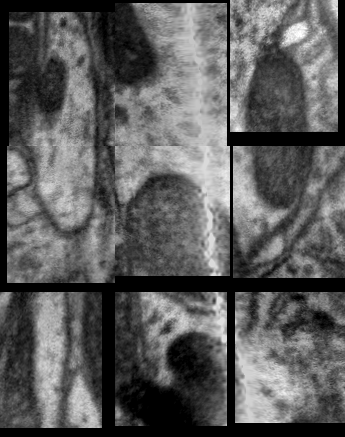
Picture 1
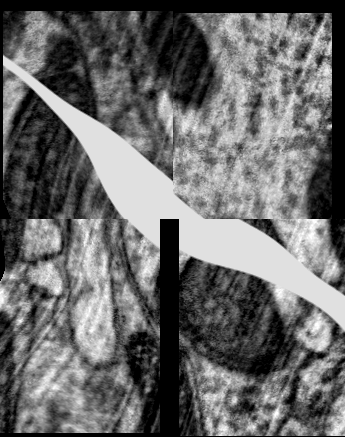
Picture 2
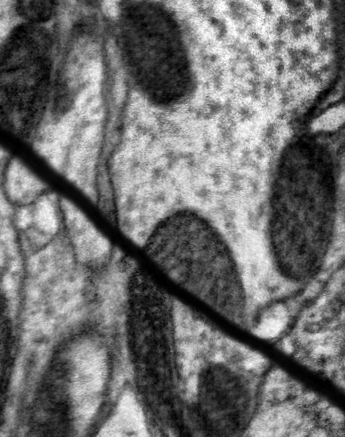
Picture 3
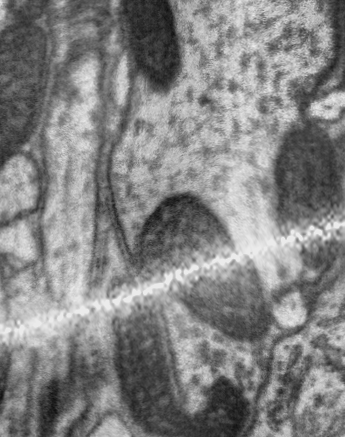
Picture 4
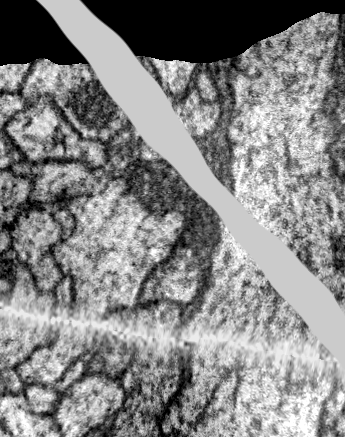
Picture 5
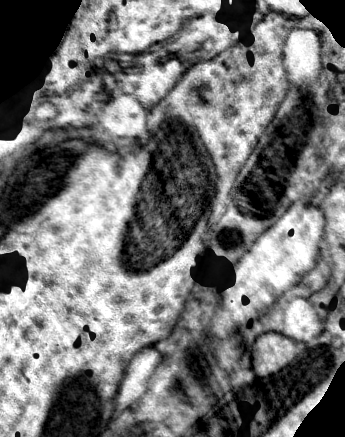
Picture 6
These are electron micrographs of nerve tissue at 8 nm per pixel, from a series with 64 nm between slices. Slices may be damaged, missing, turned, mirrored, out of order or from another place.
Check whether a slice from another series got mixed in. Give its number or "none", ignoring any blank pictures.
5

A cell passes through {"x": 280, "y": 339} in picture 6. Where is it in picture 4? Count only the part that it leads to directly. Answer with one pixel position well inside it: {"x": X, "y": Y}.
{"x": 18, "y": 185}

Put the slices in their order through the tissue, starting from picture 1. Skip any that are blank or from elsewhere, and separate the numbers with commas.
1, 3, 4, 2, 6

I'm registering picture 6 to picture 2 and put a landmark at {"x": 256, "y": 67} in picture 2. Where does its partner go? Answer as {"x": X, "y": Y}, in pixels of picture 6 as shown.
{"x": 16, "y": 354}

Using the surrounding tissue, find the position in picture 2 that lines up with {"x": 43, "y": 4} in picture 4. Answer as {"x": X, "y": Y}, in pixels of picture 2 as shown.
{"x": 80, "y": 53}

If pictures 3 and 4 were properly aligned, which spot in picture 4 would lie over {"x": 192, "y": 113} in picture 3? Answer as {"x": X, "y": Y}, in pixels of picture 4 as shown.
{"x": 184, "y": 107}

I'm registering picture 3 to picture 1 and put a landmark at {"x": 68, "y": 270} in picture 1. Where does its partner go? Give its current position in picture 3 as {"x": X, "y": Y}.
{"x": 89, "y": 295}

